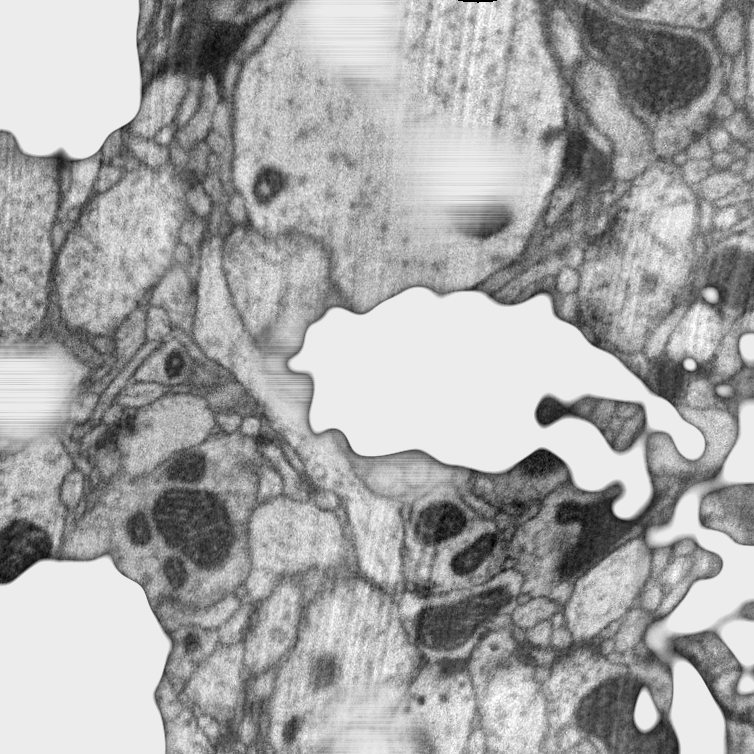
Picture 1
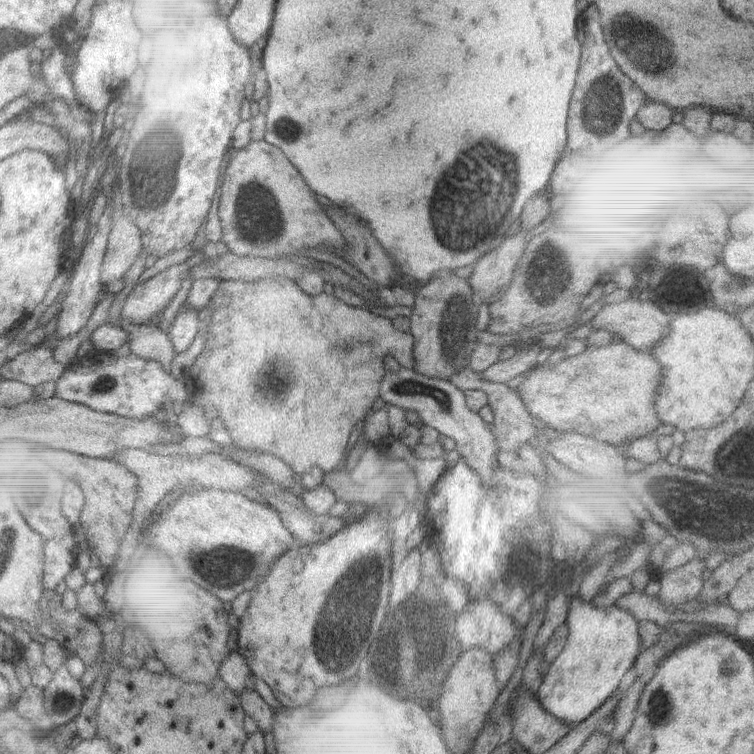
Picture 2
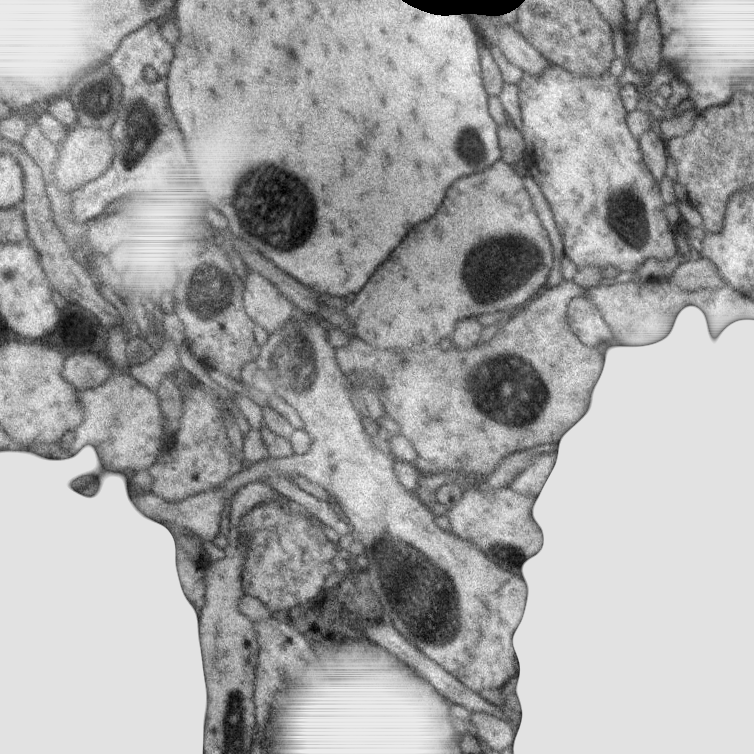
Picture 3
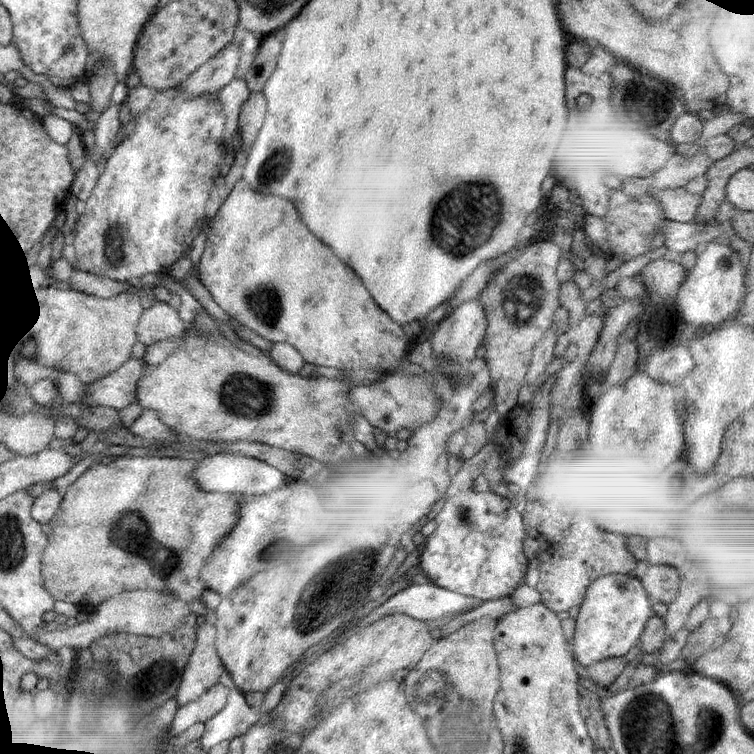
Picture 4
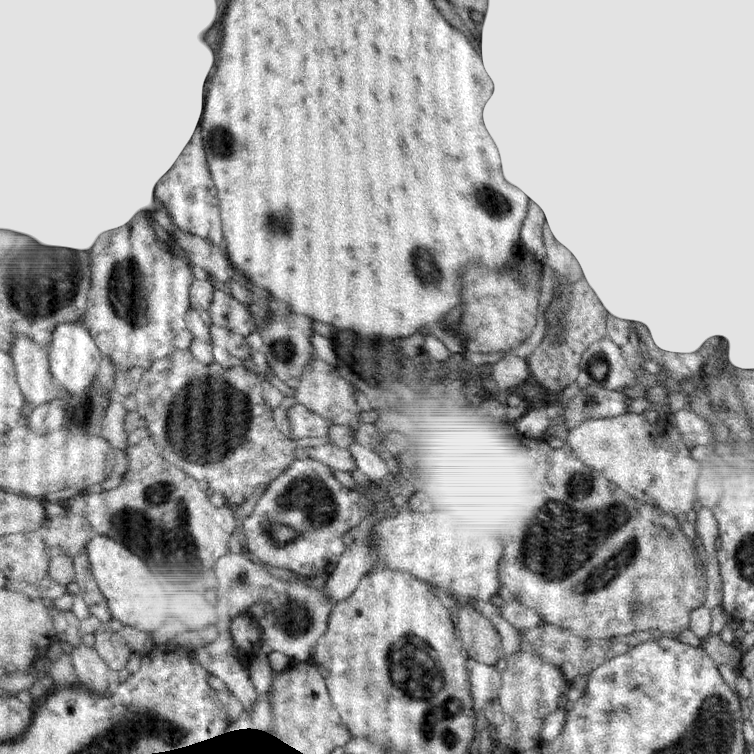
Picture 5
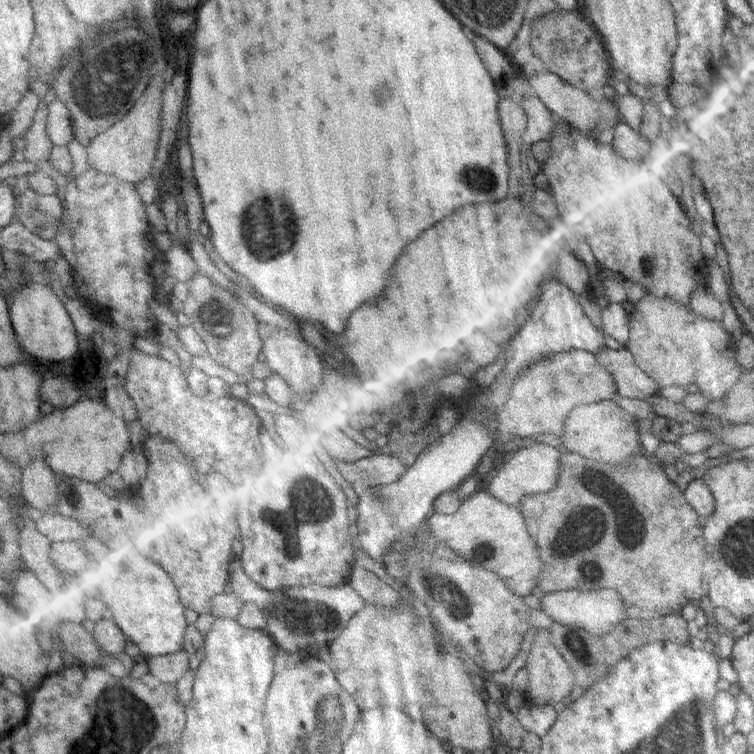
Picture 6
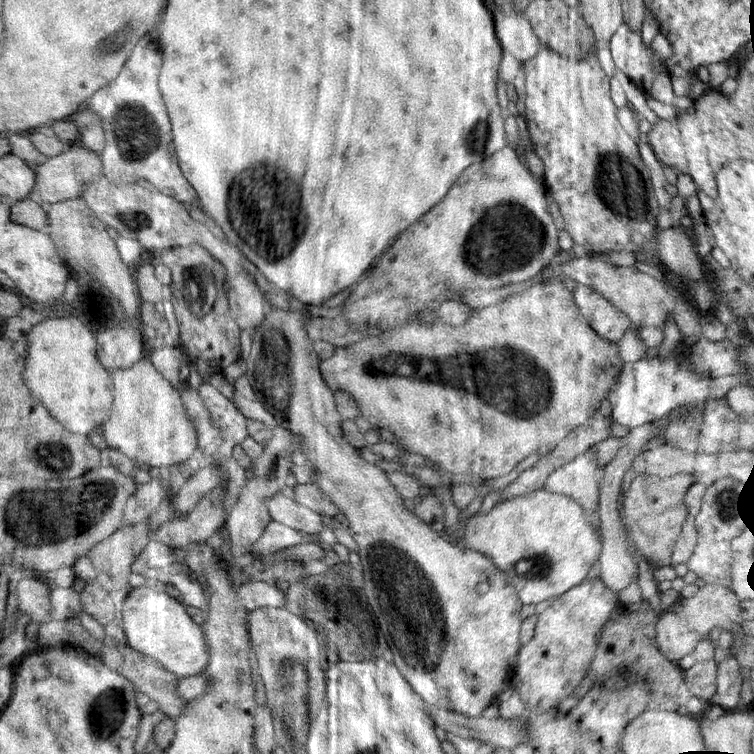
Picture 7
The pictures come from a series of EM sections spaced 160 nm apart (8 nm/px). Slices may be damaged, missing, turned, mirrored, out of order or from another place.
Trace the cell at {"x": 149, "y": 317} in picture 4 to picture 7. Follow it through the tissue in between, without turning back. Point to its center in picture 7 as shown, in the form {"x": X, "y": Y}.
{"x": 603, "y": 317}

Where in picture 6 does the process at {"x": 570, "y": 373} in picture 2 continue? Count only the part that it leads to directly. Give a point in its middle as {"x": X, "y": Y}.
{"x": 87, "y": 443}

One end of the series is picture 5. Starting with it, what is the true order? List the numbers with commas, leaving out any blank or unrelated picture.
5, 1, 6, 4, 3, 7, 2

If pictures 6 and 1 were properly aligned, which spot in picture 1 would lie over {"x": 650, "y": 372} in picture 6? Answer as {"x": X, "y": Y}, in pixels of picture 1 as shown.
{"x": 125, "y": 371}

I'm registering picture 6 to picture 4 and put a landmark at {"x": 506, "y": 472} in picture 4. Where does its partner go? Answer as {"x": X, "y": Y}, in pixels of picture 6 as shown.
{"x": 247, "y": 466}

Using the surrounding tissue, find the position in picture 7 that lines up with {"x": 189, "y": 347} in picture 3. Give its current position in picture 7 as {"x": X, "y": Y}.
{"x": 191, "y": 353}

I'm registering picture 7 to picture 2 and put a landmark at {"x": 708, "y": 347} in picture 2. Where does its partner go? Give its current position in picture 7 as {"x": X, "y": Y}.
{"x": 76, "y": 351}

